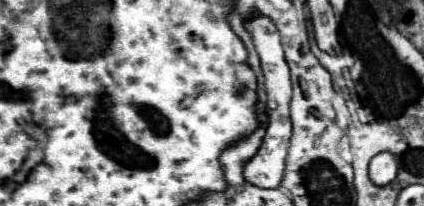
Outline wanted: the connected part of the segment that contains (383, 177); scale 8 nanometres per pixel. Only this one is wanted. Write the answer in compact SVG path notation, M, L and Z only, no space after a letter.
M388 151L378 153L370 163L370 179L378 187L388 185L388 183L392 183L392 179L396 179L396 169L398 169L398 161L392 153L388 153Z

